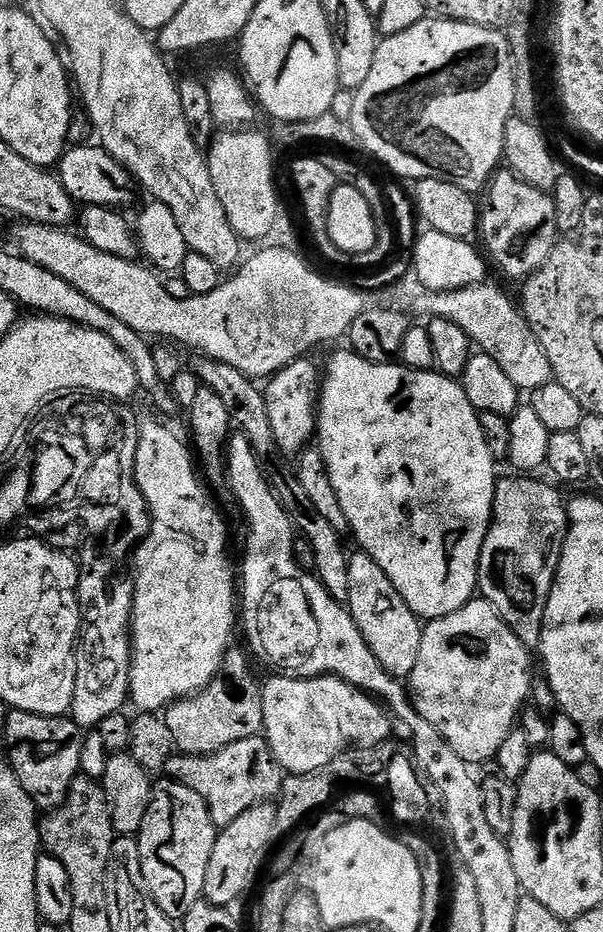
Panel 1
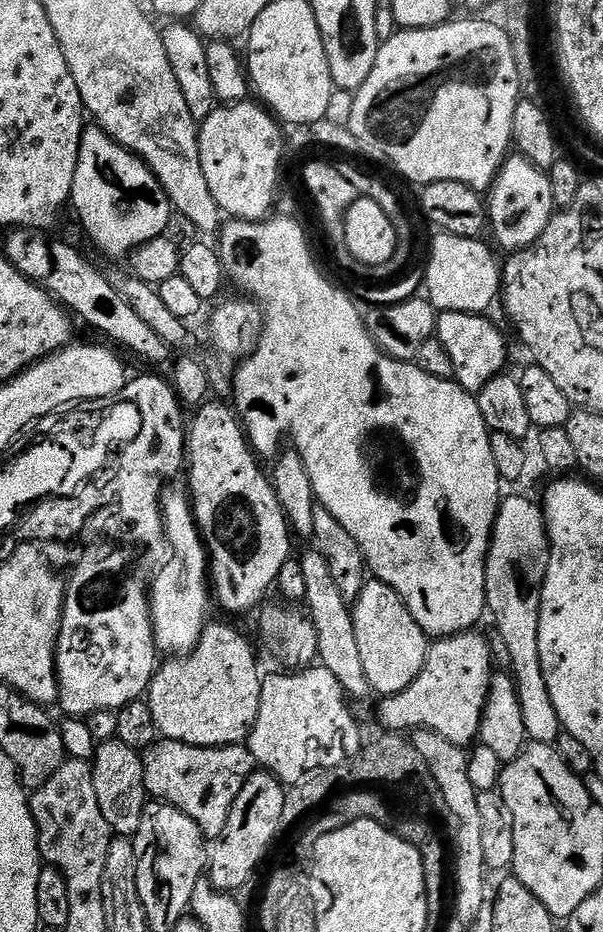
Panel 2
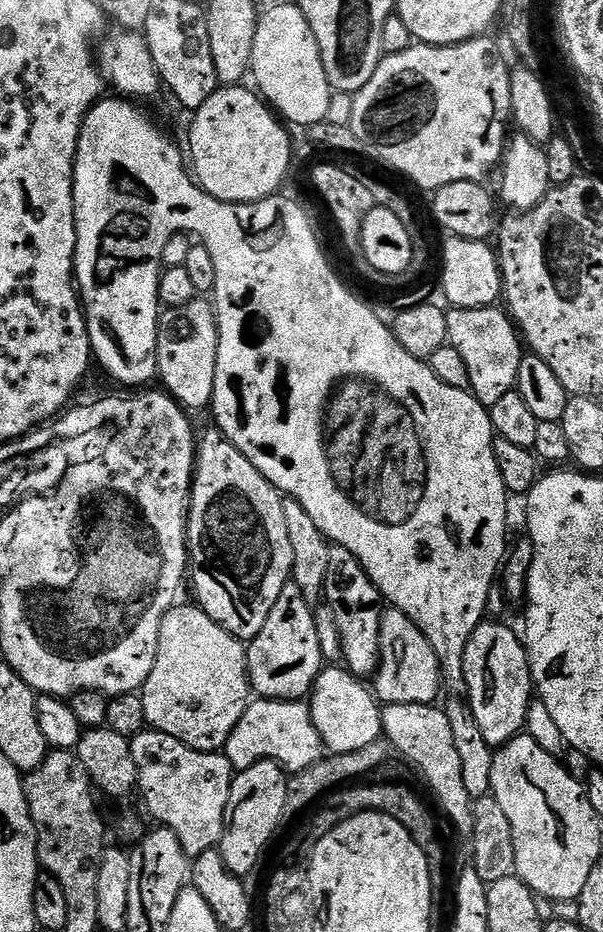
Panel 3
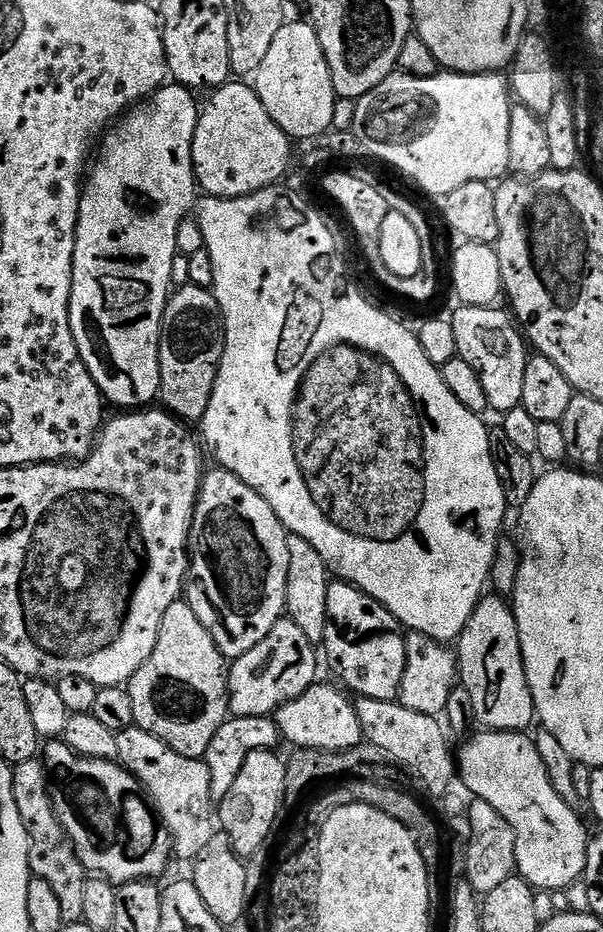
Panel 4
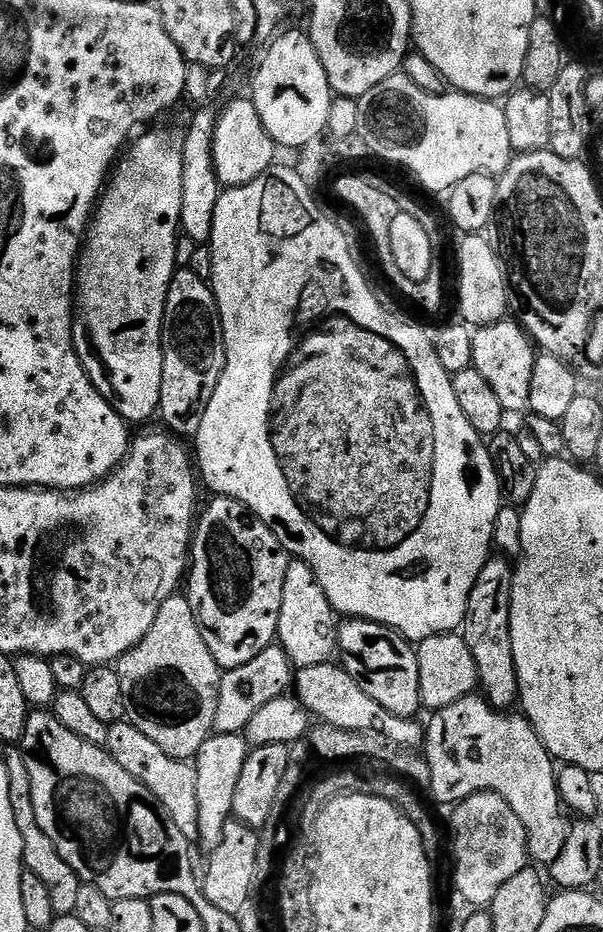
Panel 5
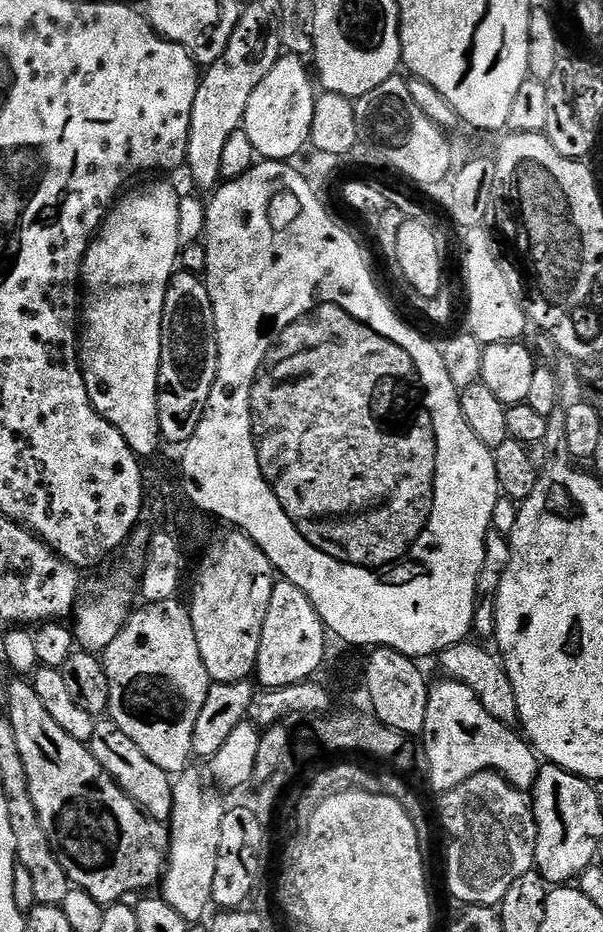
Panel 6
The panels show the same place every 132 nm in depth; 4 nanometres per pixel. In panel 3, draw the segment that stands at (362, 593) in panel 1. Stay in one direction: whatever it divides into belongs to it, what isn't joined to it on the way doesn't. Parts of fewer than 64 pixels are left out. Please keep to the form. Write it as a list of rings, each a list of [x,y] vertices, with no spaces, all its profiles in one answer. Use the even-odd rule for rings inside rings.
[[[389,607],[380,631],[380,667],[374,677],[374,695],[381,705],[436,704],[442,692],[440,663],[422,630],[397,608]]]

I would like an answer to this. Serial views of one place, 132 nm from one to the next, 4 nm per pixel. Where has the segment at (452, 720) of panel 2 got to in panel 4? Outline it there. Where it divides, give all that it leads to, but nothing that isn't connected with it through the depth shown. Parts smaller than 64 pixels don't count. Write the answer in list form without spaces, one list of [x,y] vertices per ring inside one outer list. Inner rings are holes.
[[[316,682],[300,697],[286,701],[284,705],[276,709],[274,719],[280,735],[285,741],[289,740],[296,748],[317,748],[319,752],[344,752],[348,748],[356,748],[361,744],[364,740],[364,731],[358,722],[356,705],[351,699],[348,701],[349,693],[343,687],[337,686],[335,683],[332,684]]]

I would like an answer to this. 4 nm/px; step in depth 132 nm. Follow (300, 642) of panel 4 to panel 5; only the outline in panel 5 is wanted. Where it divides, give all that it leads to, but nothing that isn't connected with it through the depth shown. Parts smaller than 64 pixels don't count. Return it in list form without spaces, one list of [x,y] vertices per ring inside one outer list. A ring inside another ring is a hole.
[[[276,644],[262,651],[258,657],[246,665],[225,671],[220,679],[218,709],[214,718],[213,731],[234,734],[245,731],[250,718],[267,702],[283,695],[285,693],[283,691],[291,687],[293,678],[294,672],[288,656],[283,648]]]

